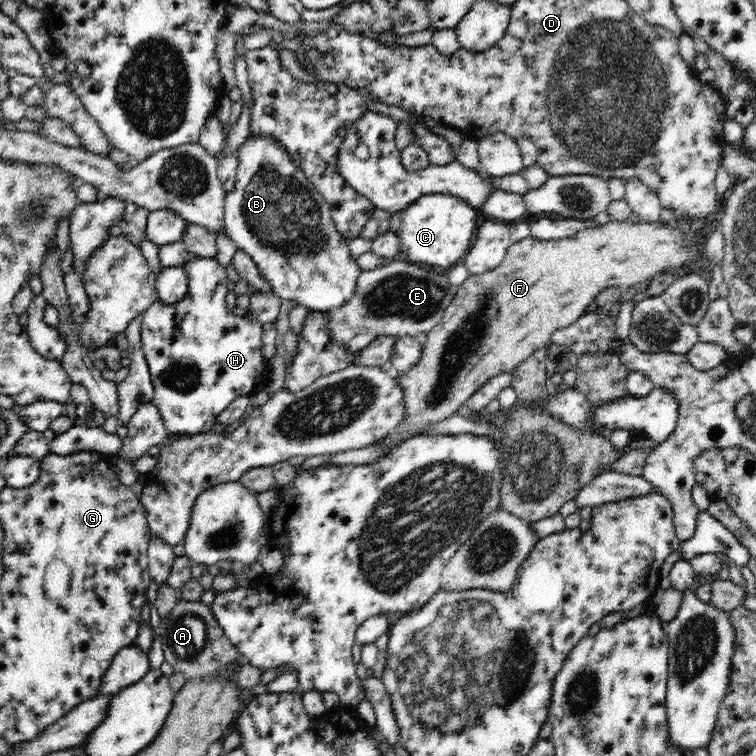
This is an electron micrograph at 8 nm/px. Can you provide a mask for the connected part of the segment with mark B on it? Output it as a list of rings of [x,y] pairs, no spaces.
[[[249,136],[246,142],[237,150],[238,170],[235,183],[232,190],[225,196],[224,205],[224,226],[225,234],[232,239],[238,246],[238,249],[244,250],[246,254],[256,263],[260,274],[263,274],[267,283],[271,286],[271,292],[283,300],[296,300],[300,305],[311,308],[311,310],[326,311],[334,310],[344,306],[344,302],[348,302],[356,290],[356,278],[360,276],[363,270],[352,257],[350,253],[349,242],[336,230],[334,224],[335,211],[331,208],[325,198],[316,190],[316,187],[306,175],[295,166],[293,159],[288,154],[288,151],[275,139],[269,136]]]

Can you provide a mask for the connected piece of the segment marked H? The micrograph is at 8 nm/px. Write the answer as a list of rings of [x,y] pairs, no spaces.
[[[191,256],[182,267],[188,277],[186,296],[172,304],[160,299],[151,304],[143,312],[141,341],[154,385],[152,402],[160,411],[165,429],[171,434],[190,435],[208,432],[233,400],[254,393],[256,380],[266,376],[269,365],[262,355],[263,324],[249,313],[243,317],[234,315],[226,305],[226,287],[231,281],[218,259]]]

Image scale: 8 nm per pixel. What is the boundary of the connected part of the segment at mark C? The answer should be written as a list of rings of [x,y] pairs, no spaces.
[[[427,194],[417,198],[400,211],[401,223],[396,233],[402,254],[413,264],[419,262],[442,268],[454,267],[458,258],[468,252],[472,237],[476,234],[477,211],[461,198],[449,194]]]

